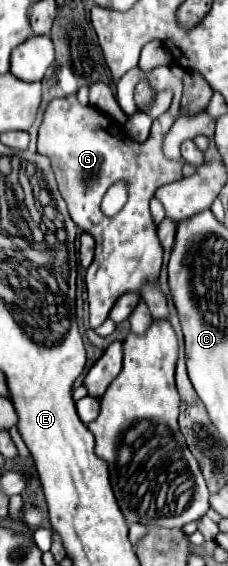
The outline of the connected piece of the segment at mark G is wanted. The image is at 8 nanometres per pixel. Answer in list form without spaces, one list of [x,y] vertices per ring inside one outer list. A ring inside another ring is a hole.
[[[75,95],[53,99],[45,109],[37,151],[51,159],[59,193],[63,195],[75,225],[97,239],[95,259],[85,275],[91,329],[97,329],[107,319],[117,297],[129,291],[141,293],[145,279],[155,281],[159,277],[163,247],[157,237],[157,225],[151,217],[150,200],[161,185],[183,177],[183,161],[169,161],[161,153],[161,141],[171,125],[171,115],[163,113],[153,121],[149,139],[145,143],[135,143],[125,133],[121,135],[119,125],[111,117],[105,117],[95,107],[83,107]],[[119,181],[125,183],[129,201],[115,219],[107,219],[99,209],[101,197]]]

